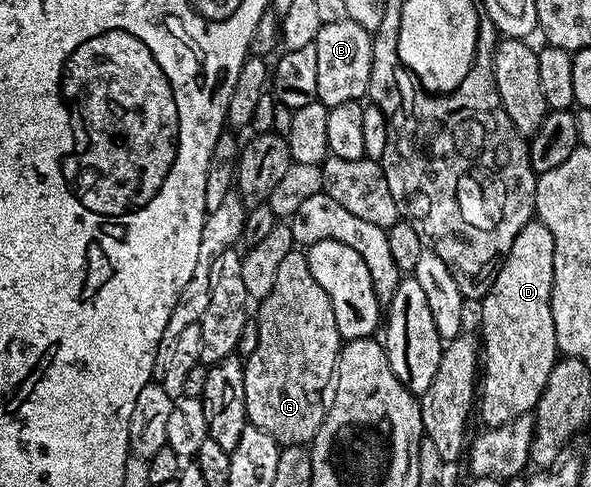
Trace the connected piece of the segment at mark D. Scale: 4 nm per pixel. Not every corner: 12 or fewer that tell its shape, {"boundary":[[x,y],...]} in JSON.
{"boundary":[[519,230],[479,301],[482,425],[532,413],[559,358],[555,238]]}

